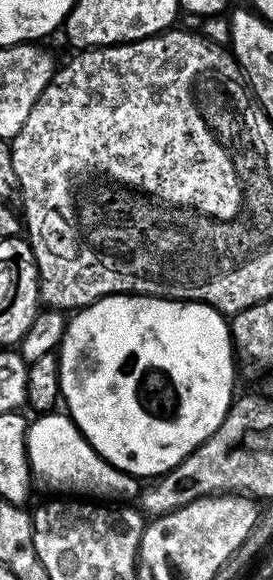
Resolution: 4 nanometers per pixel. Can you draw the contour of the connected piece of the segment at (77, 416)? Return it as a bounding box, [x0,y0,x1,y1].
[57,294,237,478]

